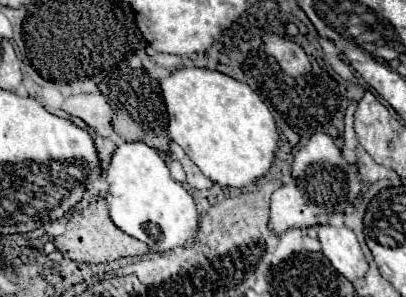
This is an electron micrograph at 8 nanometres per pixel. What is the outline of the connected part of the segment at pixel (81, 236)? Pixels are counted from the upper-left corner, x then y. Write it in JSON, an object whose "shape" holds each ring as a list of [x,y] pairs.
{"shape":[[[94,197],[90,207],[84,213],[70,217],[66,225],[66,233],[56,237],[54,245],[66,257],[70,257],[72,261],[80,261],[80,263],[104,263],[104,261],[116,261],[120,257],[140,257],[150,251],[146,243],[126,235],[112,223],[106,201],[102,197]]]}

